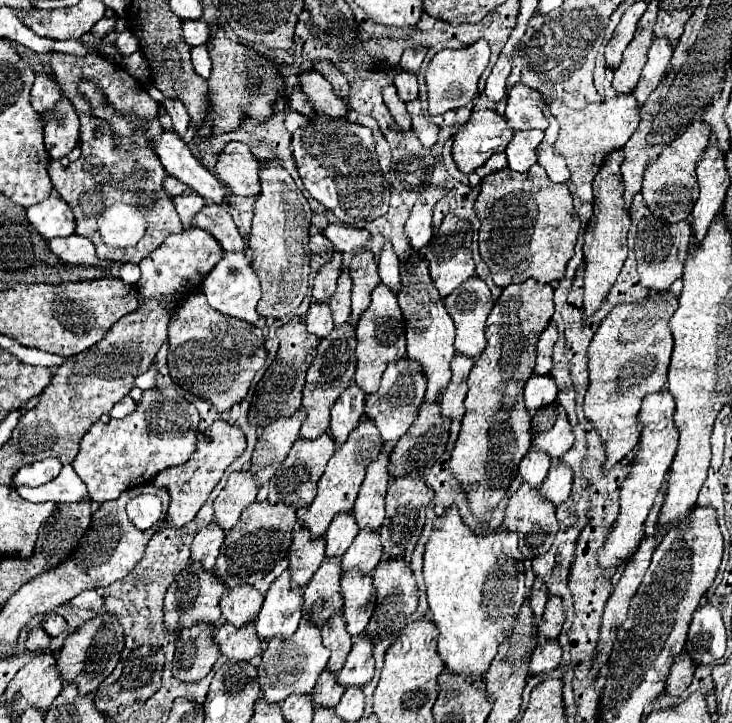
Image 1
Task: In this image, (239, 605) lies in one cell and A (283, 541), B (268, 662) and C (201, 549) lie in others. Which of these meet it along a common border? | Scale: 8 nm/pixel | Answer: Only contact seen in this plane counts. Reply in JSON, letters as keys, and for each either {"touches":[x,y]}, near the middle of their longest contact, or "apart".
{"A":{"touches":[241,585]},"B":"apart","C":"apart"}

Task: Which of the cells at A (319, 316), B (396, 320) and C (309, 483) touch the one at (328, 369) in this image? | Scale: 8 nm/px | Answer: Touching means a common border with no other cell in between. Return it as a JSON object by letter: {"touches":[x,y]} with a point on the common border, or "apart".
{"A":{"touches":[329,333]},"B":{"touches":[354,353]},"C":{"touches":[312,439]}}

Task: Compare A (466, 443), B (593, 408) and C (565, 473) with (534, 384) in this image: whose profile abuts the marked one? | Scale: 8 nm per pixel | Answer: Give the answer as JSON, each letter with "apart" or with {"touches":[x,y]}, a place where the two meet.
{"A":{"touches":[522,396]},"B":"apart","C":"apart"}

